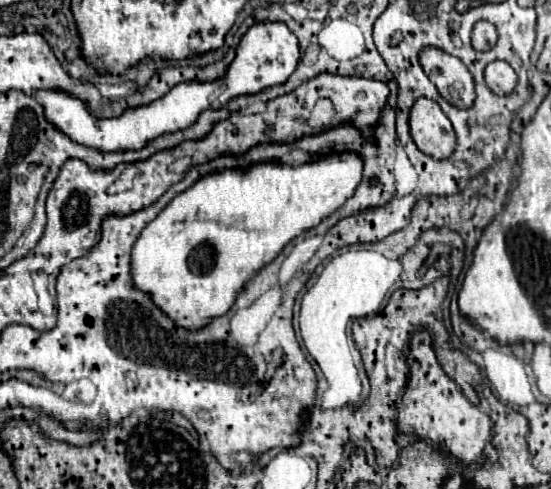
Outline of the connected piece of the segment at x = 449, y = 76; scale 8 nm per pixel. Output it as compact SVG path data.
M424 48L420 54L420 64L446 102L456 108L470 108L474 104L474 78L456 56L450 56L438 48Z

